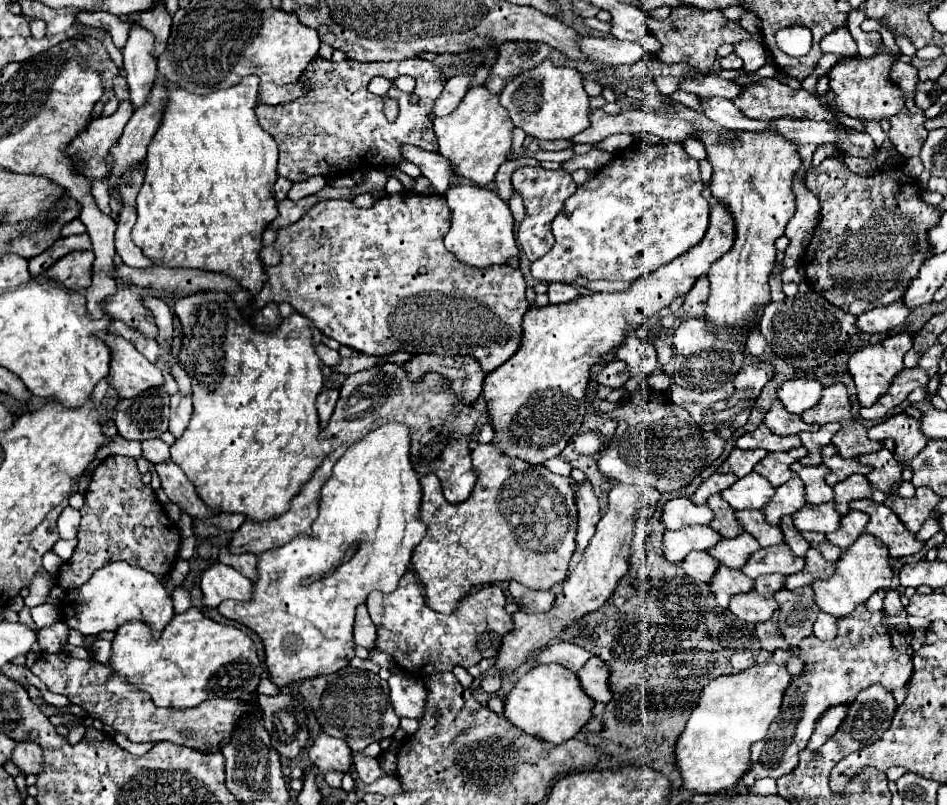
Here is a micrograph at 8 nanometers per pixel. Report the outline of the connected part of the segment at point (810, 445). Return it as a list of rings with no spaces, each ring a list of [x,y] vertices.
[[[833,422],[833,424],[825,424],[819,432],[801,432],[801,440],[803,446],[809,450],[809,454],[801,460],[803,466],[819,466],[821,464],[821,448],[825,448],[833,434],[837,434],[841,430],[841,424]]]

